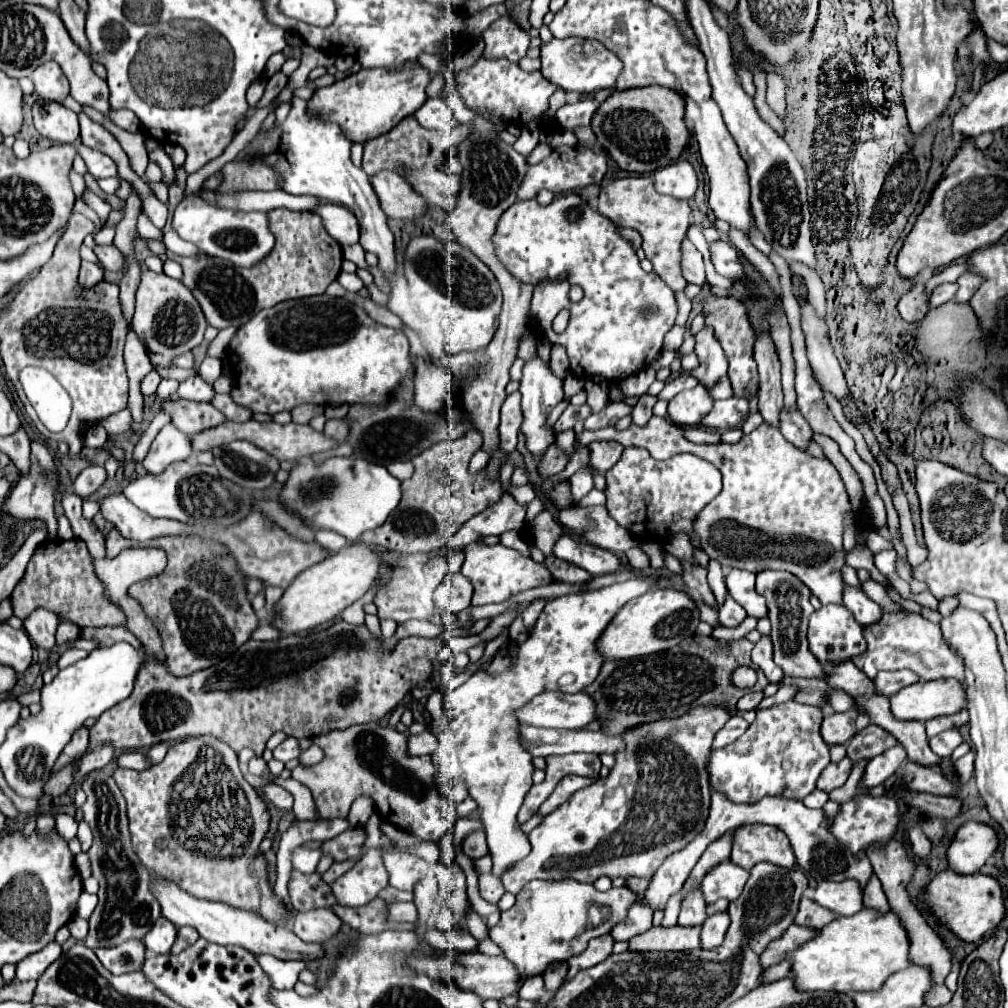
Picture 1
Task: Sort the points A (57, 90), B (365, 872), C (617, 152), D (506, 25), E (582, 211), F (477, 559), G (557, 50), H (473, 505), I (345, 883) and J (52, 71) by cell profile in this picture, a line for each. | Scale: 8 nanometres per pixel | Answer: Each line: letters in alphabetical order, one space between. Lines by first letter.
A J
B I
C
D
E
F
G
H

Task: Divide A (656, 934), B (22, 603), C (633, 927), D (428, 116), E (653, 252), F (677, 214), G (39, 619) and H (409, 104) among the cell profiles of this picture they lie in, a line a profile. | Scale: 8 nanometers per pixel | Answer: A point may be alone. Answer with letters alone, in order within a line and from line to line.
A
B
C
D
E F
G
H

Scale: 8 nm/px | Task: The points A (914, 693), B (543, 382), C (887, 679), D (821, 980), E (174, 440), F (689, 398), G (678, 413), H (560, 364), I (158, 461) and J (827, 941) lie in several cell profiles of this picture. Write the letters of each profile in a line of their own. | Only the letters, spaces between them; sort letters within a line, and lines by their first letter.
A
B
C
D J
E I
F G
H

